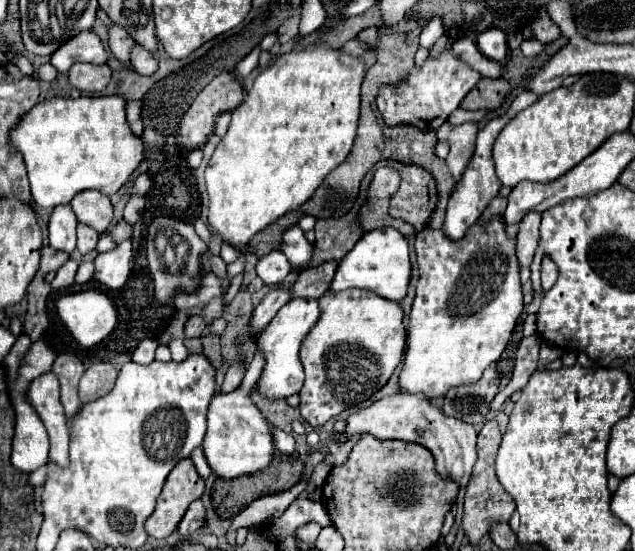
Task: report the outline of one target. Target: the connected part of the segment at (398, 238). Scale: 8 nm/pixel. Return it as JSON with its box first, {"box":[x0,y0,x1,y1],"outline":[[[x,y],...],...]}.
{"box":[330,228,410,302],"outline":[[[378,228],[366,232],[356,242],[356,246],[340,260],[330,290],[340,292],[346,288],[362,288],[376,292],[386,300],[400,302],[406,296],[408,278],[410,278],[410,254],[406,238],[396,228]]]}

